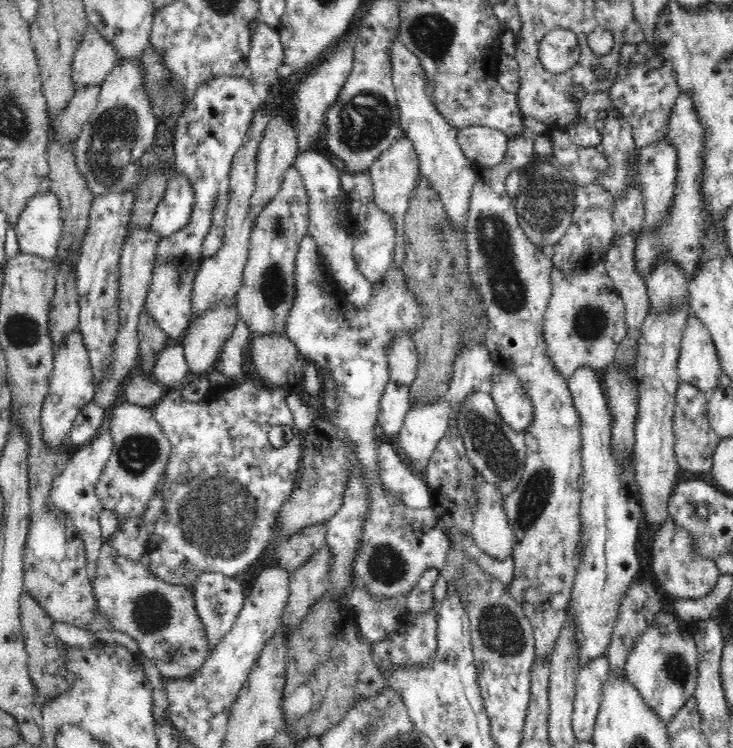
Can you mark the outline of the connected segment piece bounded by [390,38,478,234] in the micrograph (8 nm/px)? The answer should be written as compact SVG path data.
M400 38L393 41L390 48L390 65L392 65L392 78L397 95L397 105L400 111L400 125L416 149L420 172L428 178L430 185L440 195L440 202L450 223L465 234L468 218L470 197L478 176L464 151L460 149L457 141L458 129L454 129L448 120L436 109L432 96L428 95L426 86L426 71L420 63L418 56L406 49Z

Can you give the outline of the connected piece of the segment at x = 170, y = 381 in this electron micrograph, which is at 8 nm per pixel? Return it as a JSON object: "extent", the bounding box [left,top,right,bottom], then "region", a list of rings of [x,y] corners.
{"extent":[153,345,190,389],"region":[[[183,345],[165,347],[154,364],[153,379],[166,388],[178,389],[190,379]]]}

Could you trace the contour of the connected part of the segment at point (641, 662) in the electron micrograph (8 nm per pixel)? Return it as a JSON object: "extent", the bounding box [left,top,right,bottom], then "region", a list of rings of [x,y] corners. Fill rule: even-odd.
{"extent":[625,607,699,725],"region":[[[666,607],[656,614],[654,624],[645,629],[640,640],[636,640],[628,652],[625,676],[664,725],[670,725],[676,712],[695,694],[699,654],[693,637],[684,638],[682,633],[689,628],[688,623],[678,619]]]}

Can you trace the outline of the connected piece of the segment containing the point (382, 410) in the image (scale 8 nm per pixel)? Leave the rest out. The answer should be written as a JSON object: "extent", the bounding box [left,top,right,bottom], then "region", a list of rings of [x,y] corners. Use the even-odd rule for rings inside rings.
{"extent":[377,380,411,440],"region":[[[390,380],[380,397],[377,420],[385,440],[395,440],[402,428],[407,410],[411,407],[409,388]]]}

